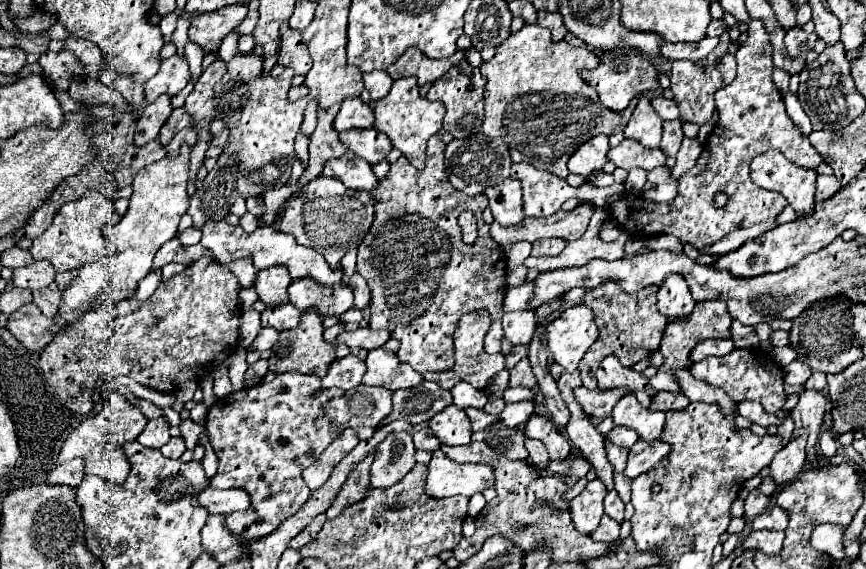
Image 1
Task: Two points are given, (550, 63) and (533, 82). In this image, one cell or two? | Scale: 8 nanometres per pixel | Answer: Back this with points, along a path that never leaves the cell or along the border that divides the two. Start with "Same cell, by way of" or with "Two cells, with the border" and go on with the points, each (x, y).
Same cell, by way of (539, 73)

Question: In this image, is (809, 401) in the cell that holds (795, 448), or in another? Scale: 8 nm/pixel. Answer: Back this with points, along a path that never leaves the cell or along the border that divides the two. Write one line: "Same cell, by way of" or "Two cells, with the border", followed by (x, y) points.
Two cells, with the border (793, 437), (803, 435), (807, 437), (806, 450), (807, 463), (809, 465)

